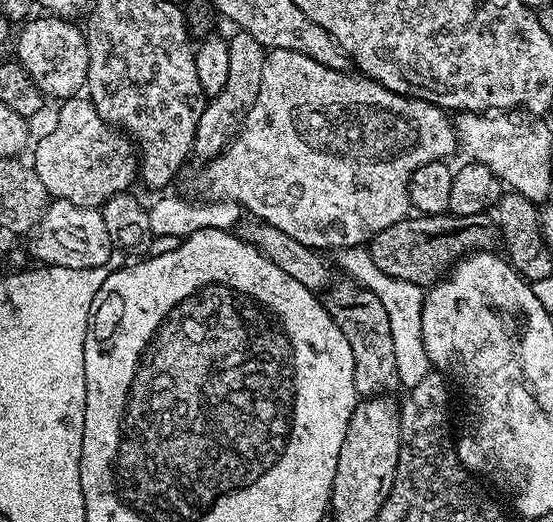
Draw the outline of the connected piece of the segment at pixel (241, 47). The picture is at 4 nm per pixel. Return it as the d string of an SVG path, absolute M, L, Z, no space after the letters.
M238 30L234 36L227 39L228 50L228 75L227 83L221 88L217 96L207 101L200 120L197 121L196 136L193 142L193 155L209 162L217 158L229 146L231 140L239 133L252 104L256 102L260 90L260 79L263 76L266 49L254 36Z

